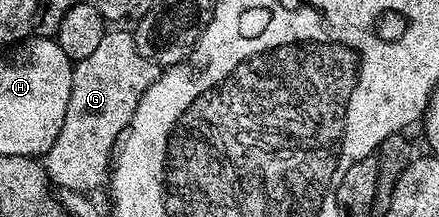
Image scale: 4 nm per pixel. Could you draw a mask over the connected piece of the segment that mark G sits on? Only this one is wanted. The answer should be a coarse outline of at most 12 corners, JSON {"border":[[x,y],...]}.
{"border":[[133,32],[74,63],[43,153],[50,185],[106,187],[115,149],[157,80]]}

